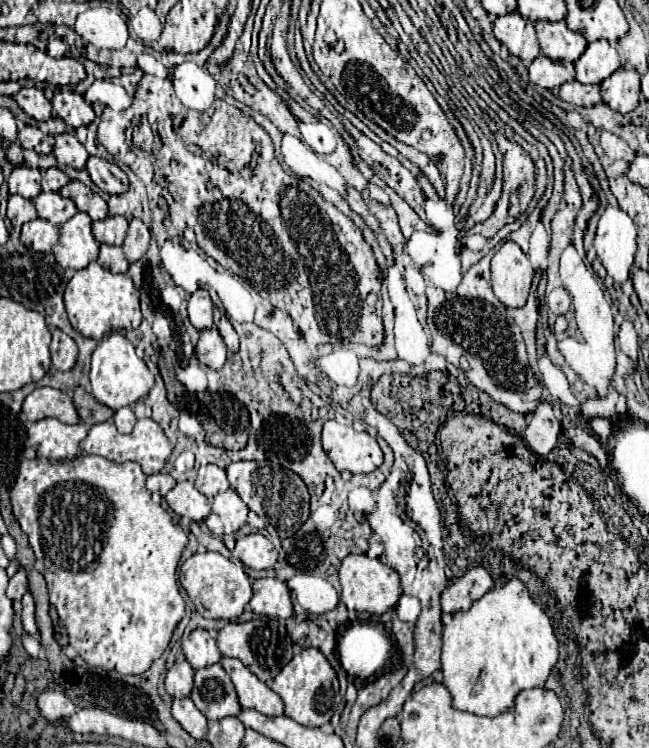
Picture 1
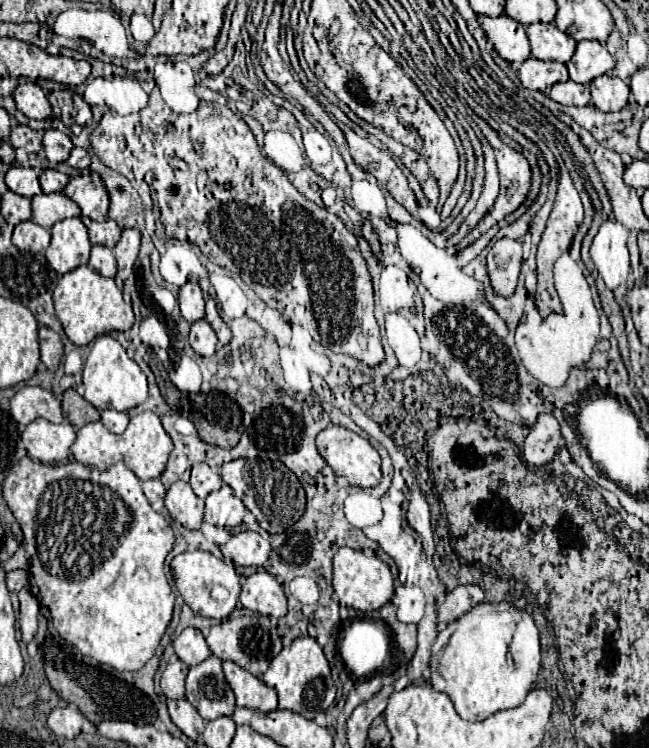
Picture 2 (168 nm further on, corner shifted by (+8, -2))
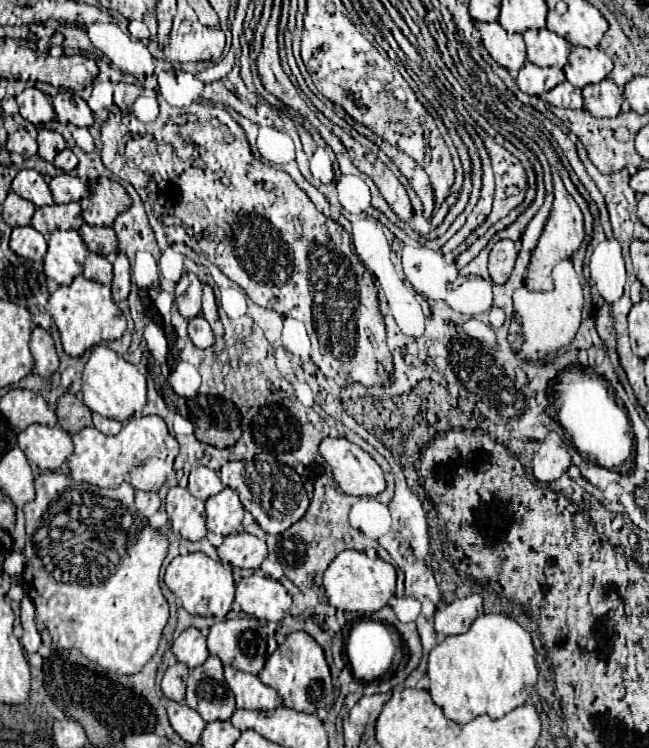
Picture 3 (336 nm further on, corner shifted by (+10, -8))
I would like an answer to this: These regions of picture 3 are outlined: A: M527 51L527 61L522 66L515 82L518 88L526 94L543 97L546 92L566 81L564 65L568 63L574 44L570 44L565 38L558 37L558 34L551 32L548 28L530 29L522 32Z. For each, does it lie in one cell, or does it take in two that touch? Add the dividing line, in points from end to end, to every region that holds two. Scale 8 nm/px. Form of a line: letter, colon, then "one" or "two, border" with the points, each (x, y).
A: two, border (527, 61), (529, 60), (540, 66), (553, 66), (562, 69)

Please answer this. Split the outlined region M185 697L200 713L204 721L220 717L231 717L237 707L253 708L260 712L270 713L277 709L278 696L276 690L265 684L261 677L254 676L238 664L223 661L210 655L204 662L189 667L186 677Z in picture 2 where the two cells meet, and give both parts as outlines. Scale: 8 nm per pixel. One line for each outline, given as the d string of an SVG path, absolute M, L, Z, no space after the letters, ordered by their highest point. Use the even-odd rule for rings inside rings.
M214 654L189 667L185 697L204 721L231 717L237 708L234 691L223 672L223 660Z
M223 661L223 672L230 688L234 691L237 707L253 708L265 713L277 709L276 690L266 685L261 677L254 676L231 661Z

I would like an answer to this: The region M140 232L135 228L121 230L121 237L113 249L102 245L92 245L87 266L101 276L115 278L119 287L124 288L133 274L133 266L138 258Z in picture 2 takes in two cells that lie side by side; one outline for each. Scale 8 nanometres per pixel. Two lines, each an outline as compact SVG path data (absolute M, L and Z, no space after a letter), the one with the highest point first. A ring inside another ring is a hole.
M135 228L121 230L121 237L113 248L114 257L117 261L117 273L115 282L124 288L129 277L133 274L133 266L138 258L140 243L140 232Z
M92 245L91 256L87 263L88 268L98 272L101 276L115 278L117 273L117 261L113 249L102 245Z

